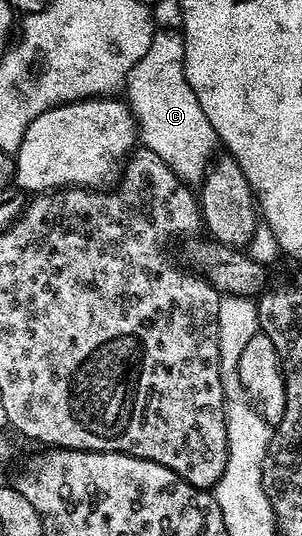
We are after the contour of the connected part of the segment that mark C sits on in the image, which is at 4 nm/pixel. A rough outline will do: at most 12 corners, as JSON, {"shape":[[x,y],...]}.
{"shape":[[156,29],[126,104],[138,141],[199,186],[218,138],[184,70],[184,35]]}

